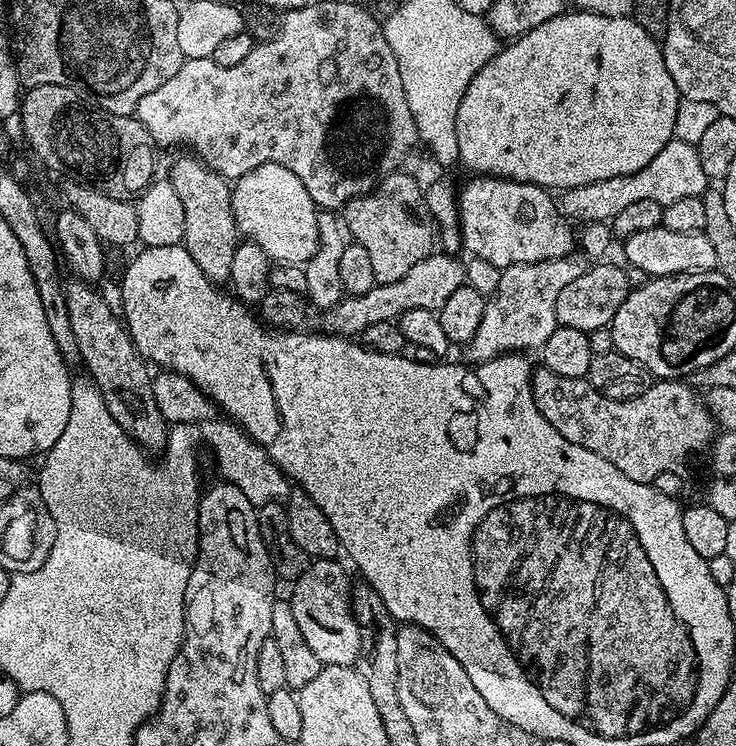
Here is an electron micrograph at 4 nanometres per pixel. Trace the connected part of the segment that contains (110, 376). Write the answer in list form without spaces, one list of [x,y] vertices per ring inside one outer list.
[[[79,278],[69,279],[65,283],[64,293],[66,294],[66,310],[70,310],[70,327],[74,330],[74,342],[78,342],[78,350],[80,351],[79,363],[84,363],[85,370],[92,375],[89,376],[91,383],[95,384],[96,389],[102,394],[102,398],[106,402],[109,421],[125,432],[135,444],[139,444],[145,453],[163,453],[168,444],[170,425],[162,418],[162,410],[158,410],[158,402],[154,398],[153,373],[148,372],[149,365],[128,336],[123,319],[116,312],[110,310],[110,306],[106,306],[99,291],[91,283]]]

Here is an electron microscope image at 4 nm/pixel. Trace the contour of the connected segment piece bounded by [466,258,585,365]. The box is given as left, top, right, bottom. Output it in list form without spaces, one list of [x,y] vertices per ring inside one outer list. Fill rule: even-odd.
[[[572,259],[515,264],[501,271],[498,290],[485,299],[482,323],[466,346],[473,365],[484,364],[499,356],[524,354],[529,351],[527,348],[543,349],[546,338],[550,338],[558,326],[554,314],[558,294],[585,269],[583,263]]]

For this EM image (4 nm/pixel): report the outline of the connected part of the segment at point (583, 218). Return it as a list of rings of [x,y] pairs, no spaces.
[[[674,138],[662,146],[662,150],[658,150],[658,154],[654,154],[654,158],[650,158],[642,170],[634,170],[634,174],[622,174],[618,178],[606,178],[586,186],[563,189],[558,196],[558,207],[561,217],[572,222],[611,222],[614,214],[618,214],[625,206],[642,202],[645,198],[666,205],[678,202],[681,198],[703,196],[709,187],[710,181],[706,170],[702,170],[702,158],[698,158],[696,145]]]

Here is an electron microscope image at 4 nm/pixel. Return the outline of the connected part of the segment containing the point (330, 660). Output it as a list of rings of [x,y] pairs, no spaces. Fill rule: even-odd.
[[[335,559],[317,560],[309,563],[308,569],[291,585],[290,603],[294,610],[294,619],[297,620],[298,626],[302,630],[302,638],[306,638],[307,645],[310,646],[310,650],[314,650],[321,665],[329,664],[330,666],[350,668],[360,657],[360,627],[352,613],[353,585],[348,584],[348,576],[344,573],[343,566],[336,563]]]

